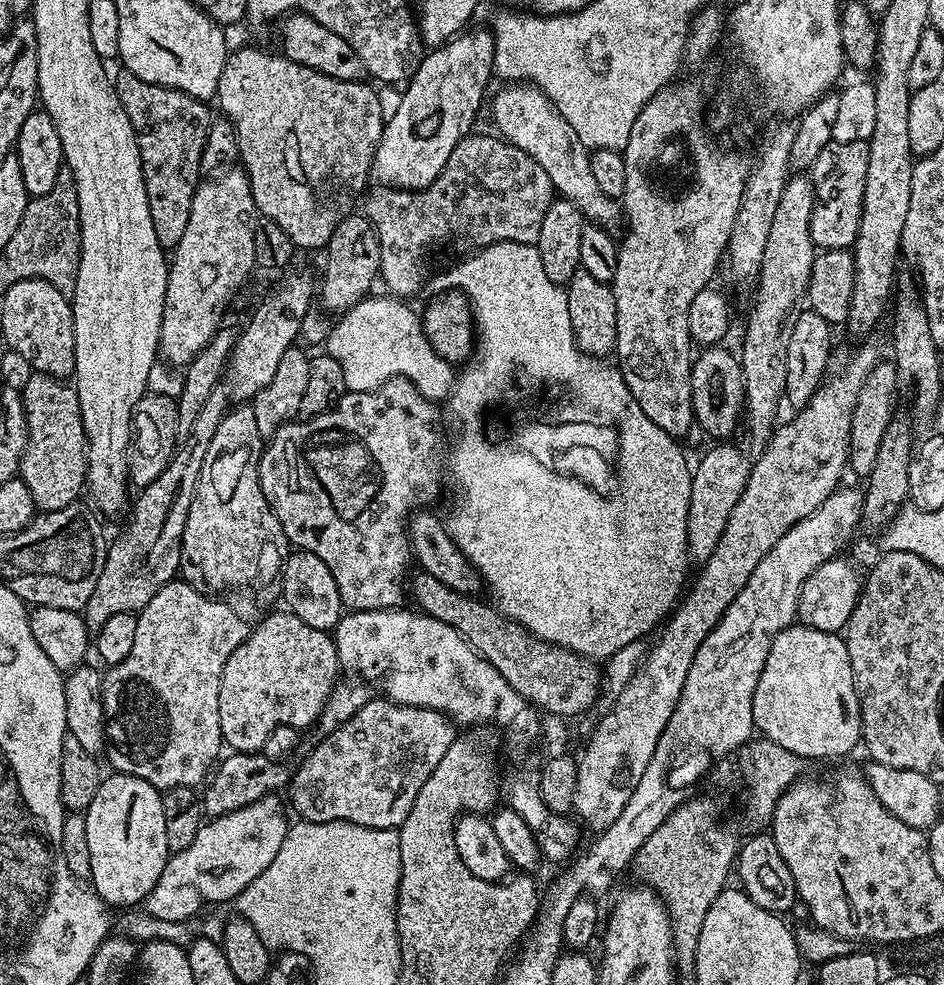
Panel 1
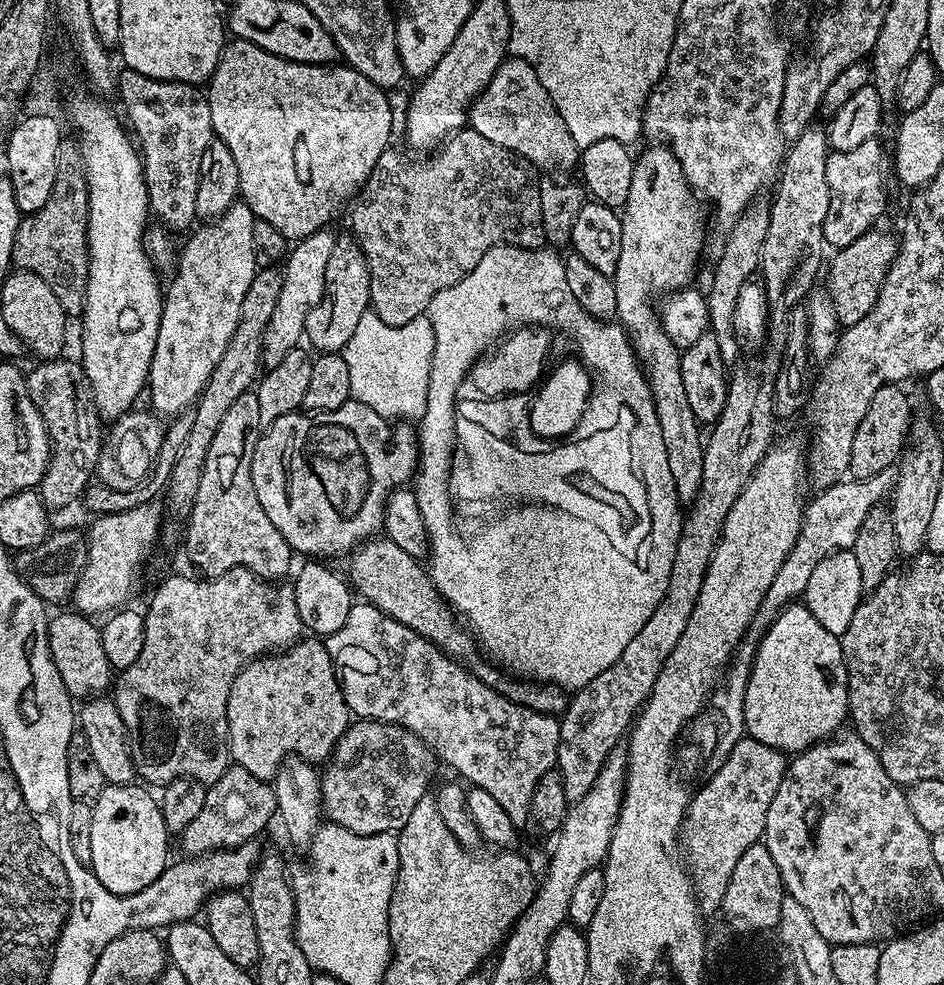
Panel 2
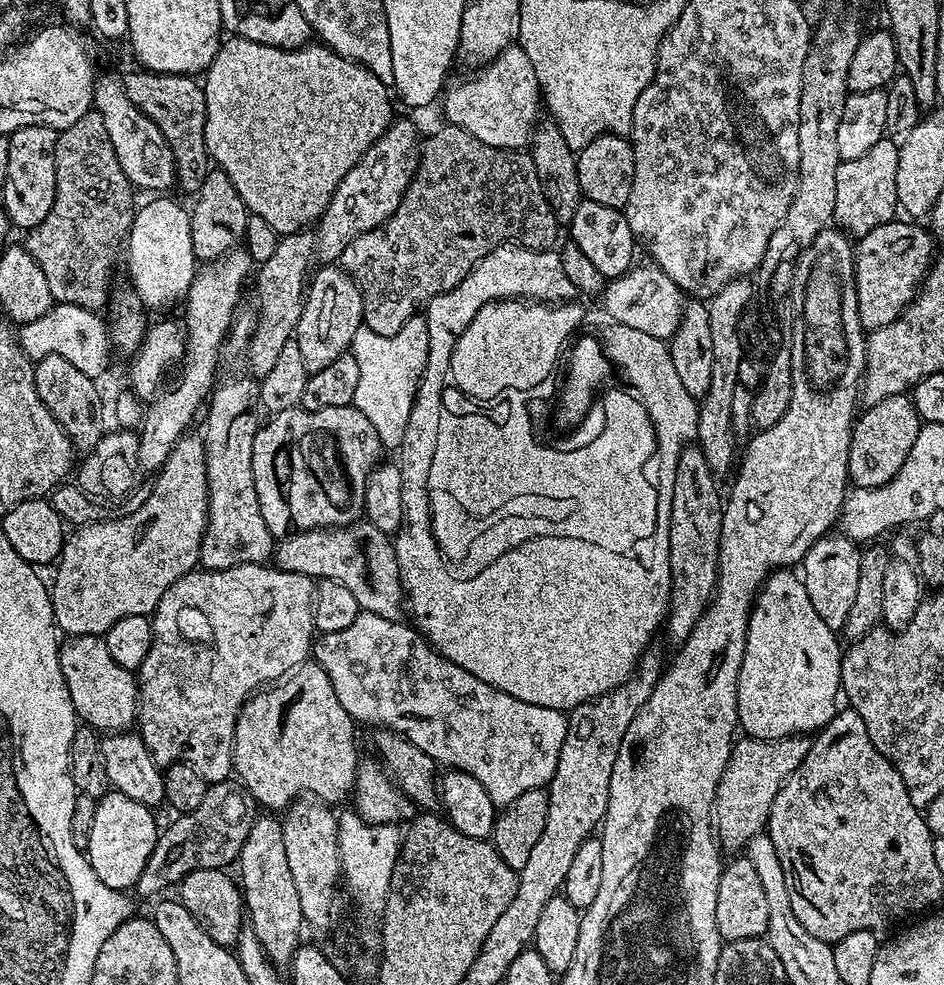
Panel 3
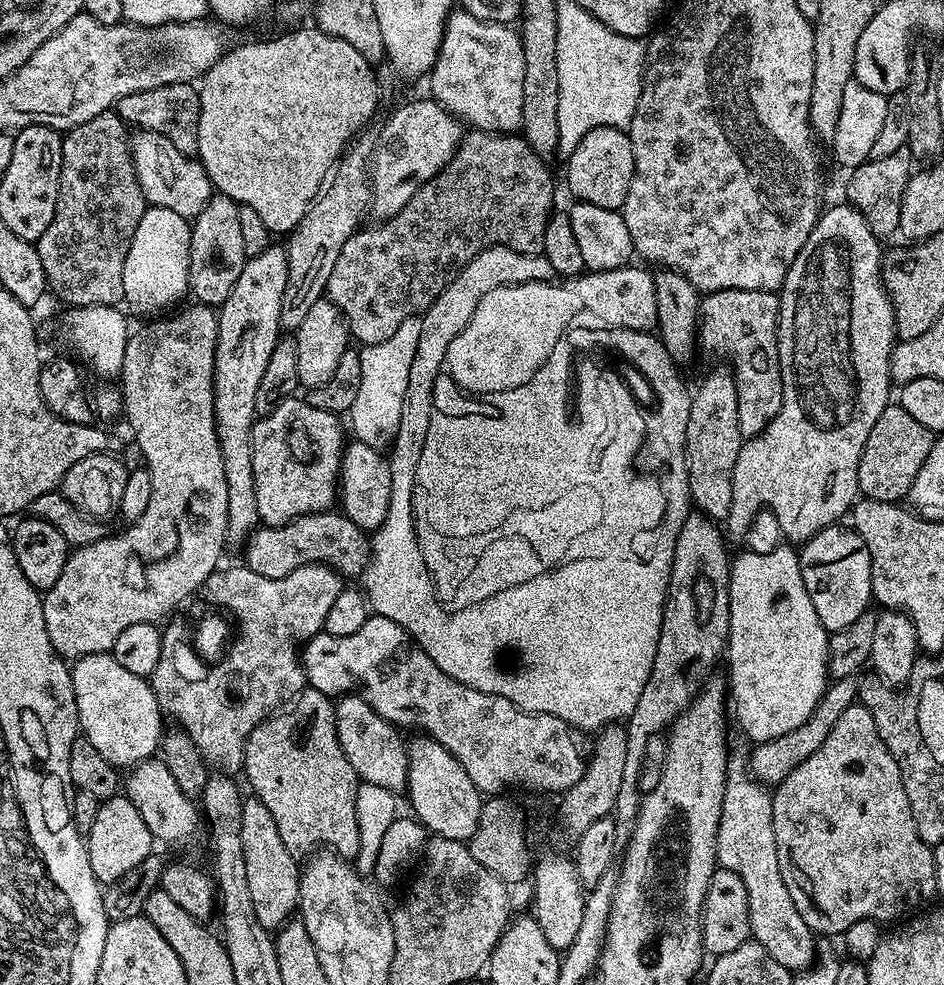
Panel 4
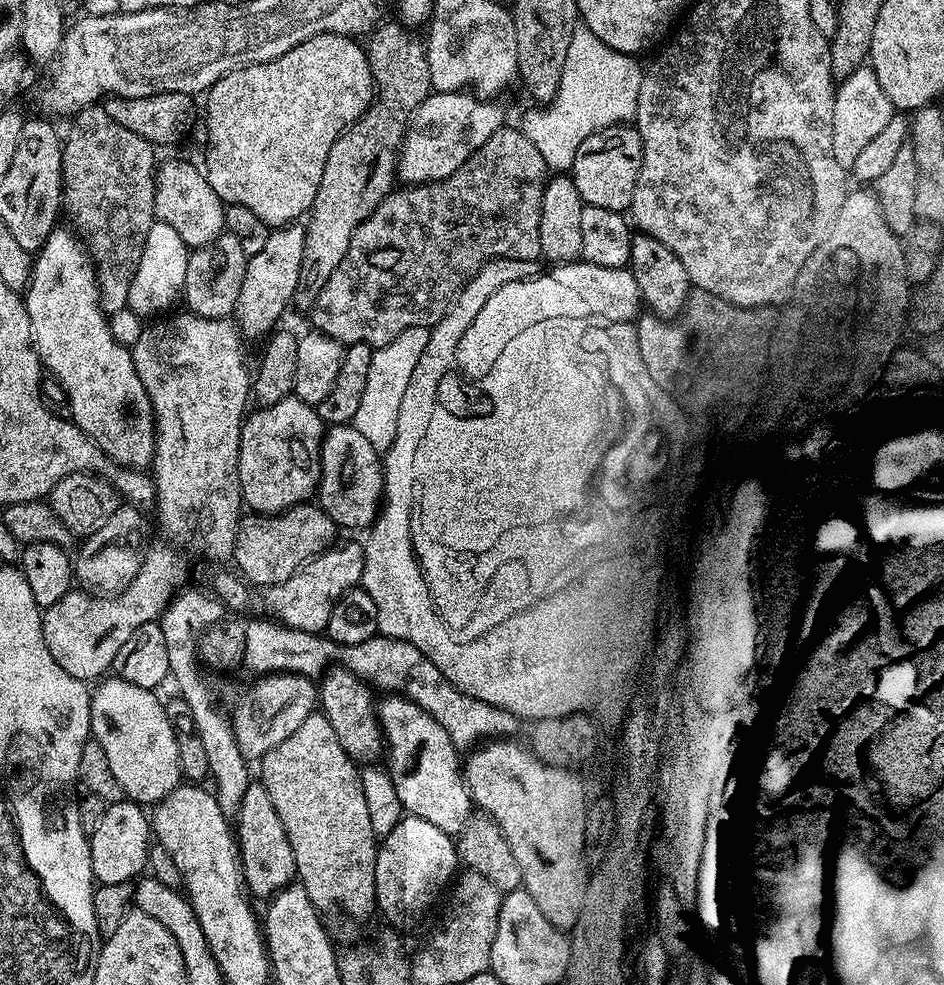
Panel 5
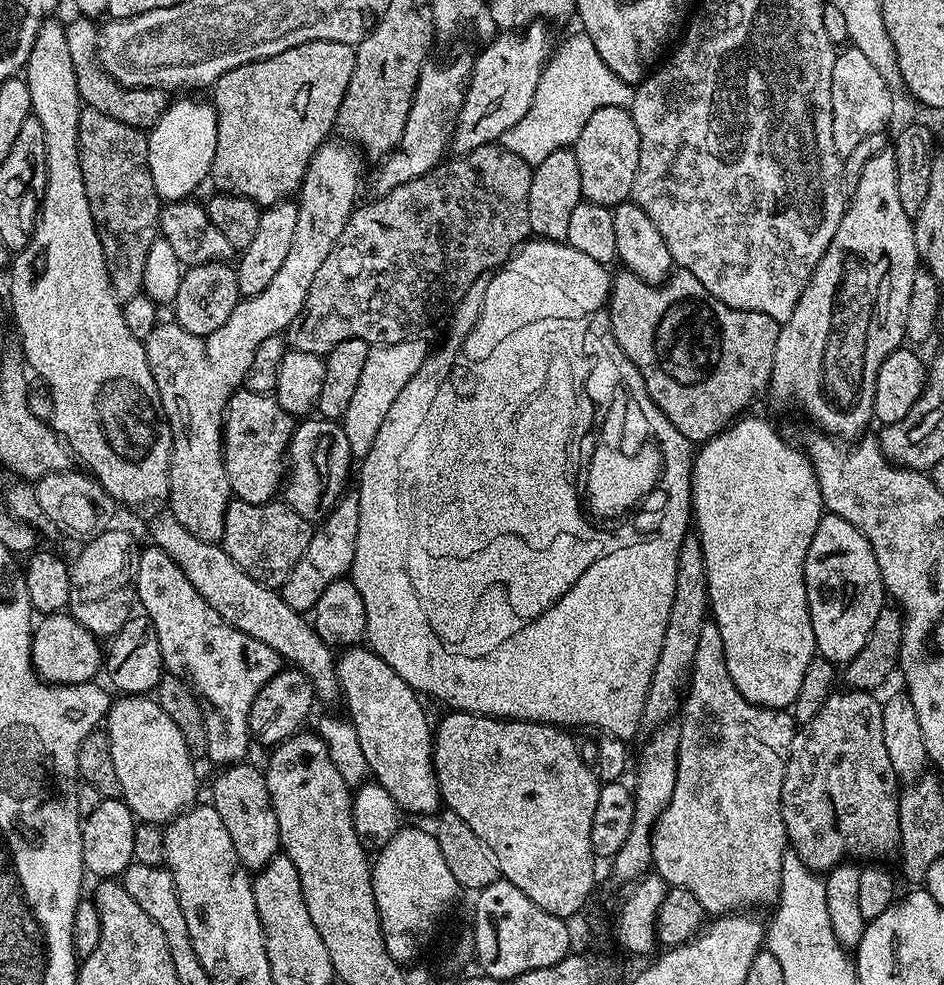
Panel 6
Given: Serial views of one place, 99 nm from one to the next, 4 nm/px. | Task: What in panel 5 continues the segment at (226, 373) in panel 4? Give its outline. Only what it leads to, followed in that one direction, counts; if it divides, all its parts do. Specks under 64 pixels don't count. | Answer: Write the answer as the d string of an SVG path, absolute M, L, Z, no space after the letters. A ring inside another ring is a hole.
M293 222L283 228L271 229L262 250L247 257L234 311L234 323L240 329L241 337L263 337L277 327L276 319L283 314L288 299L293 299L302 279L300 258L303 259L305 252L303 227Z

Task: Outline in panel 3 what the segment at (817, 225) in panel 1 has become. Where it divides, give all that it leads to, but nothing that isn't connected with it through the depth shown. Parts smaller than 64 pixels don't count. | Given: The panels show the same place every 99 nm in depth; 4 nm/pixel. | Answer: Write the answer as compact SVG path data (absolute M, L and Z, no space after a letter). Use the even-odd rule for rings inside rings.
M885 138L874 142L862 158L841 160L838 178L834 178L833 221L845 233L859 238L865 236L874 226L882 226L894 219L898 212L896 203L896 179L898 178L899 143Z

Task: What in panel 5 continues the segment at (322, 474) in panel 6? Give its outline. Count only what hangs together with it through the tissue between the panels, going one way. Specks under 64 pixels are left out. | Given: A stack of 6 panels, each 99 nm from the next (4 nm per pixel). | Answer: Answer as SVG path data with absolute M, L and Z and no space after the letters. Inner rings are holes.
M351 423L331 425L322 436L322 452L318 460L319 507L341 529L367 529L382 506L386 476L382 469L381 453L370 442L366 442L366 438L362 438L362 434L358 434Z

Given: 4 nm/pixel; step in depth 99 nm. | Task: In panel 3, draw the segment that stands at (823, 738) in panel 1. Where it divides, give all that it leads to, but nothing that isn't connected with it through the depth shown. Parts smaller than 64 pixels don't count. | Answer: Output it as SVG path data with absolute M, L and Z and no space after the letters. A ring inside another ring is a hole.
M777 570L768 577L764 587L760 589L756 596L756 603L752 606L752 613L748 619L748 629L746 630L746 650L742 658L742 670L738 674L738 690L736 691L736 718L741 729L744 728L749 737L758 740L781 740L783 736L794 736L797 734L812 734L828 724L838 711L836 696L841 695L840 687L840 658L842 655L842 644L837 633L822 618L818 618L818 610L814 610L814 602L810 602L810 594L806 594L806 586L799 575L795 576L792 570Z

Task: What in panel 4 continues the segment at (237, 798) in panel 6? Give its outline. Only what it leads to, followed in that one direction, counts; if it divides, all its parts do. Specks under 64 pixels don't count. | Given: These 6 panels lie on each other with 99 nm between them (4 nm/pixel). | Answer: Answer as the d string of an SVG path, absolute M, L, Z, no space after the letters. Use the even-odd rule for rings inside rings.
M255 798L244 800L240 833L246 854L246 883L250 899L254 901L254 915L267 932L275 933L289 923L297 911L301 865L297 857L286 850L286 842L282 842L282 834L278 834L278 826L274 826L274 818L270 818L270 810L266 810L262 801Z

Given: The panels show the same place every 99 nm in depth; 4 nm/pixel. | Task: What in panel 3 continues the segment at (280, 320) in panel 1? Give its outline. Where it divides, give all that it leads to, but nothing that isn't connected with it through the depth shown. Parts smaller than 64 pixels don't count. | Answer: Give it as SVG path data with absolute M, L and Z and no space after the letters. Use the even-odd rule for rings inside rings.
M393 119L378 142L374 142L374 146L370 146L370 150L366 150L366 154L362 154L360 161L352 167L350 174L338 182L326 210L321 214L318 221L320 232L315 233L316 256L324 259L321 261L339 261L354 238L372 232L392 217L416 175L421 148L422 140L416 137L415 126L408 120Z

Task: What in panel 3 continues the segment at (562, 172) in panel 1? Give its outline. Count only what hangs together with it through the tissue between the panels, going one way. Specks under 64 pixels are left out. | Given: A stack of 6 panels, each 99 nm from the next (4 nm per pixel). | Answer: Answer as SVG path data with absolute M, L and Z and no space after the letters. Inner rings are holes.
M513 46L495 56L473 76L476 76L473 80L464 80L443 93L443 119L466 130L466 134L474 134L474 138L486 142L486 146L527 149L542 116L540 83L534 74L534 66L530 66L530 58L526 58L519 46Z

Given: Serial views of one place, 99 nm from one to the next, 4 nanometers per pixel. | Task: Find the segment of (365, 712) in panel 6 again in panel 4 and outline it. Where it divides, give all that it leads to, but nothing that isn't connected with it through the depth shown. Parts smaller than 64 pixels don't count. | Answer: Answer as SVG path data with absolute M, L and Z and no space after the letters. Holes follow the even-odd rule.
M413 735L408 744L408 786L406 797L412 803L415 819L433 837L441 840L471 840L478 830L482 793L476 789L470 774L441 744L426 735Z

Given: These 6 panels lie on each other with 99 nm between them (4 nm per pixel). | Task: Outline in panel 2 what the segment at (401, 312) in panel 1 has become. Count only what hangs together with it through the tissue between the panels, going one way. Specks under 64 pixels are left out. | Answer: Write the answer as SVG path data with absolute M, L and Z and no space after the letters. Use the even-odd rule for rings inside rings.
M371 310L362 314L358 327L350 342L346 342L342 353L346 367L350 370L351 399L370 406L374 414L389 422L416 422L426 410L426 386L430 386L430 362L434 358L434 326L430 326L427 315L410 318L406 326L390 326Z

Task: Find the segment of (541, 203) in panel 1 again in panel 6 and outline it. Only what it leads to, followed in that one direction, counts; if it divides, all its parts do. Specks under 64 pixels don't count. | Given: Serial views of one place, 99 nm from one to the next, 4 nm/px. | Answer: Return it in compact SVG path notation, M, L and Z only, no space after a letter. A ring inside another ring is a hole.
M496 142L483 144L478 146L478 150L465 152L459 158L452 159L456 160L450 161L451 159L449 159L447 162L442 162L435 172L429 175L414 178L410 182L390 190L385 196L372 198L369 204L361 203L348 217L348 224L342 230L338 242L330 250L330 254L326 254L326 262L322 262L322 266L318 266L318 274L314 274L314 282L310 282L310 294L306 298L300 319L294 325L294 331L291 333L291 335L293 334L292 340L290 336L290 344L295 351L310 352L325 357L330 350L334 350L334 346L338 346L338 342L347 340L364 340L369 346L375 346L419 337L423 333L420 331L430 327L439 316L447 317L450 310L459 303L476 280L499 269L512 257L512 253L532 236L528 199L530 198L533 165L526 163L522 158L518 158L518 154L506 150Z

